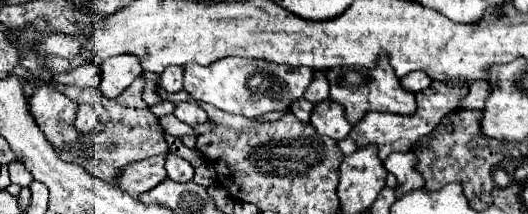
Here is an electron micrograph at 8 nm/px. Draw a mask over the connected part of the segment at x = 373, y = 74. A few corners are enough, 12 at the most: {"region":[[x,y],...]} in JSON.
{"region":[[390,66],[330,68],[330,98],[350,124],[366,112],[414,114]]}

